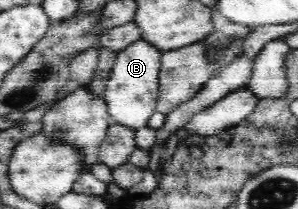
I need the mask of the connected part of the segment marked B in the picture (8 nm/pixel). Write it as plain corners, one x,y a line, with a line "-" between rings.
139,39
119,52
106,80
104,91
108,104
109,125
124,125
135,130
147,127
149,117
156,111
159,93
160,65
164,53
149,40

